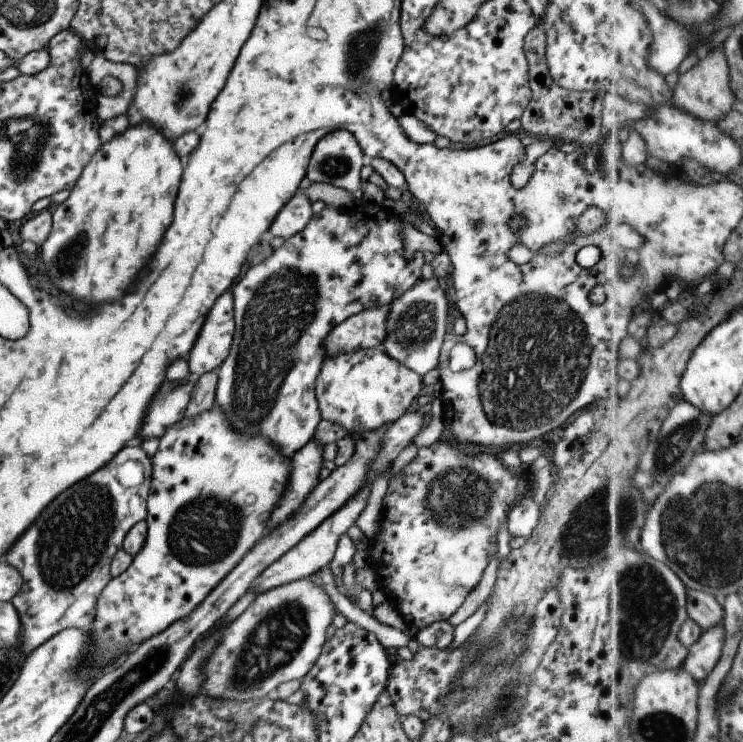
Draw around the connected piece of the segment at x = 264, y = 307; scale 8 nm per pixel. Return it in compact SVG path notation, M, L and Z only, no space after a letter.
M325 206L318 214L313 214L312 220L306 225L306 228L298 234L287 238L285 242L273 251L272 256L268 256L262 264L252 266L246 270L246 274L232 286L234 292L233 307L235 312L235 333L233 336L232 346L226 360L220 365L215 390L215 403L222 408L226 414L226 420L232 424L234 430L244 434L246 438L262 436L282 452L282 456L288 459L299 448L302 448L307 442L310 442L315 436L318 424L323 419L321 417L318 402L315 395L316 379L321 371L323 360L325 359L326 350L324 350L324 338L332 332L332 329L338 324L344 322L350 316L354 316L363 310L369 308L389 307L402 293L410 290L418 280L420 280L420 270L424 266L424 255L422 253L413 253L407 255L402 244L402 222L404 220L396 214L386 216L384 222L378 220L356 220L356 224L348 224L348 216L334 208Z

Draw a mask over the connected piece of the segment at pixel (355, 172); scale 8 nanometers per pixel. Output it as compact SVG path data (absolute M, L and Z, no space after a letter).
M338 130L322 136L314 148L314 154L310 156L310 166L306 168L306 178L312 183L332 184L336 188L343 188L359 197L362 194L361 168L364 166L363 154L357 138L351 132Z

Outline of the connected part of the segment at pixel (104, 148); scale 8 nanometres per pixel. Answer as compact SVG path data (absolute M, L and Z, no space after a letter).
M142 122L142 124L136 124L136 126L130 125L130 128L122 134L116 134L110 142L100 145L100 150L94 153L92 160L86 164L78 182L71 188L72 193L68 196L68 199L61 204L56 204L52 207L53 225L46 239L46 242L41 246L41 257L45 267L46 277L54 280L54 284L60 288L60 292L70 296L74 302L86 300L86 302L104 302L104 300L116 300L122 296L122 292L126 290L126 286L134 280L134 276L138 274L138 270L146 264L146 260L156 252L166 228L170 226L172 222L172 208L174 208L174 200L176 200L176 192L178 192L178 184L180 184L180 176L182 176L182 164L180 164L180 158L176 156L176 152L172 150L173 143L166 140L165 136L162 136L161 132L158 132L156 128L150 124L150 122Z

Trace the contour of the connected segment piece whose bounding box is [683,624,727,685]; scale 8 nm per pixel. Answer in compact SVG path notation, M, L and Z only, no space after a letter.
M720 624L718 628L705 631L700 642L696 642L696 646L690 648L689 659L683 667L696 678L700 685L708 682L712 672L722 662L726 641L727 628Z

